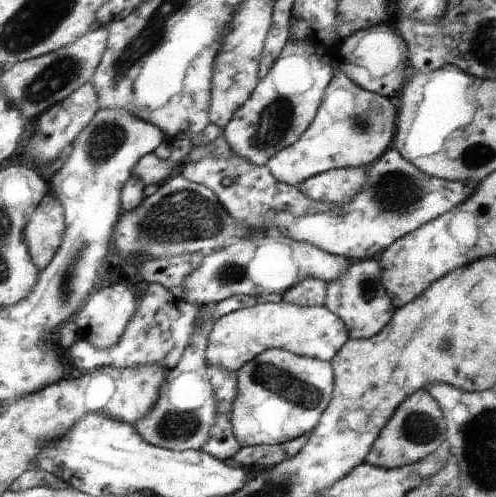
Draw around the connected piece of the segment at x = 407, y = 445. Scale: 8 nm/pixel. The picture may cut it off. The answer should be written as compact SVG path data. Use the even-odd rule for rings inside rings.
M421 389L397 407L371 445L366 461L384 469L398 469L427 458L429 454L443 448L446 442L446 420L441 407L427 390Z

